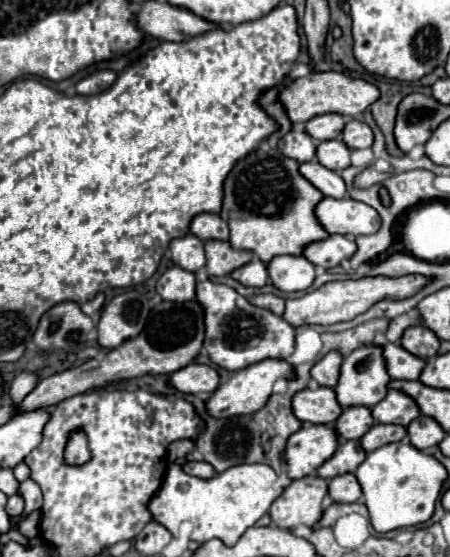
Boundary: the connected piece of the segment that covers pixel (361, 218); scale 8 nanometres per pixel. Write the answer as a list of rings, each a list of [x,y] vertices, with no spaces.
[[[324,197],[316,207],[316,217],[328,233],[338,233],[346,237],[372,235],[382,225],[382,219],[378,217],[376,209],[350,197]]]

